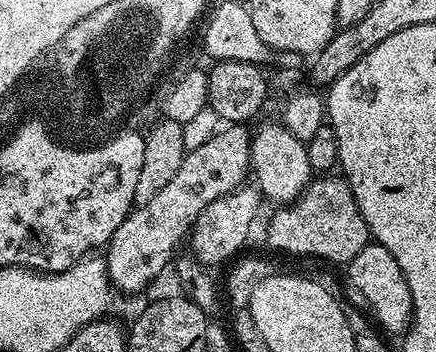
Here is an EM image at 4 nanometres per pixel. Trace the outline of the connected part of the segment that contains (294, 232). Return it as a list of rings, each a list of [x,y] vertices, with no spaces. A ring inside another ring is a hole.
[[[325,174],[310,180],[299,199],[276,211],[269,220],[269,244],[293,256],[318,256],[345,266],[371,243],[369,227],[363,222],[363,214],[359,214],[351,186],[340,175]]]

